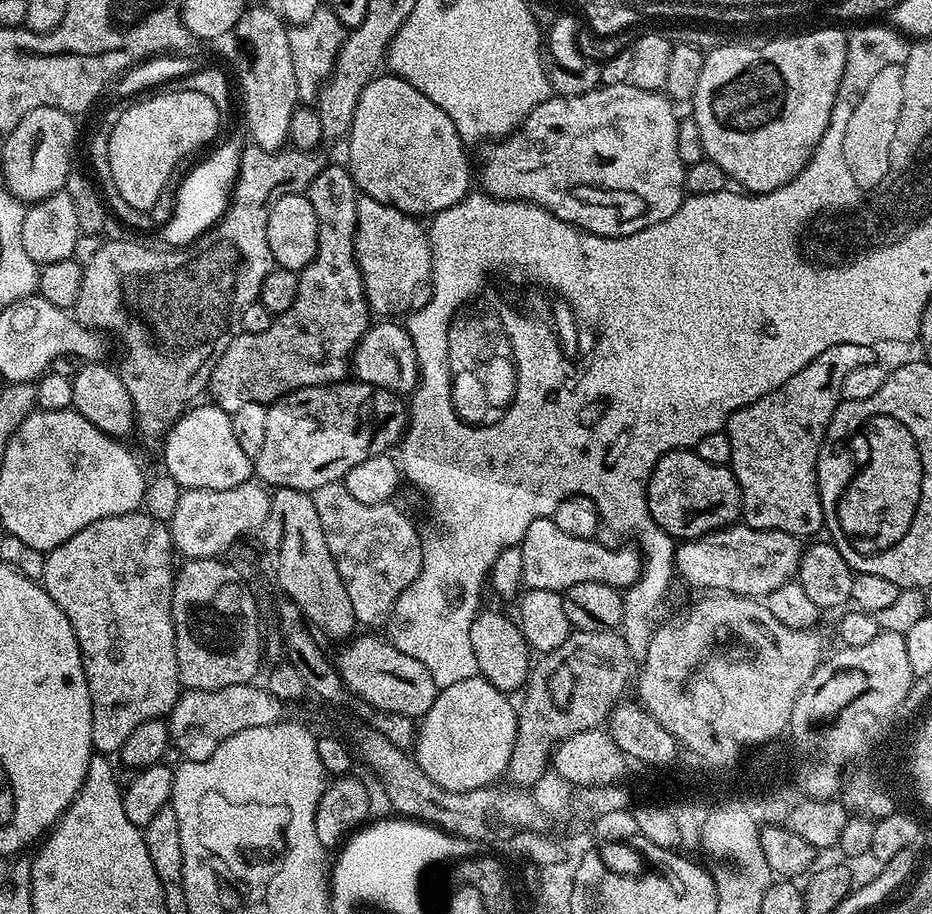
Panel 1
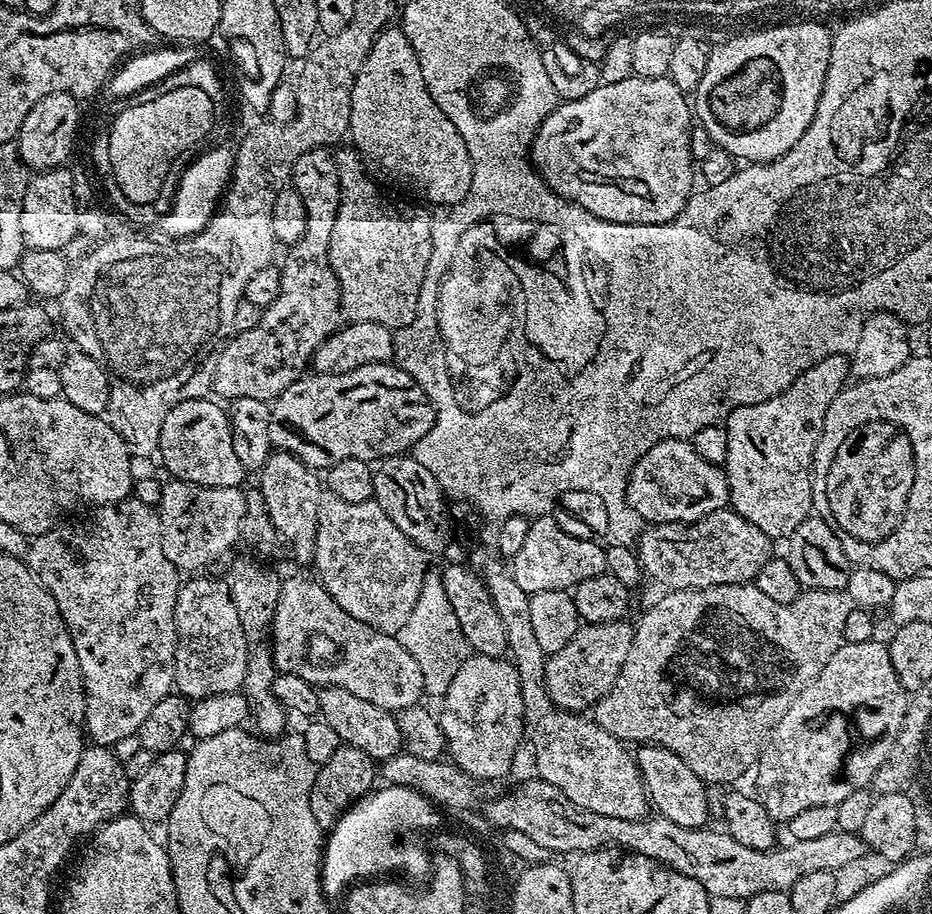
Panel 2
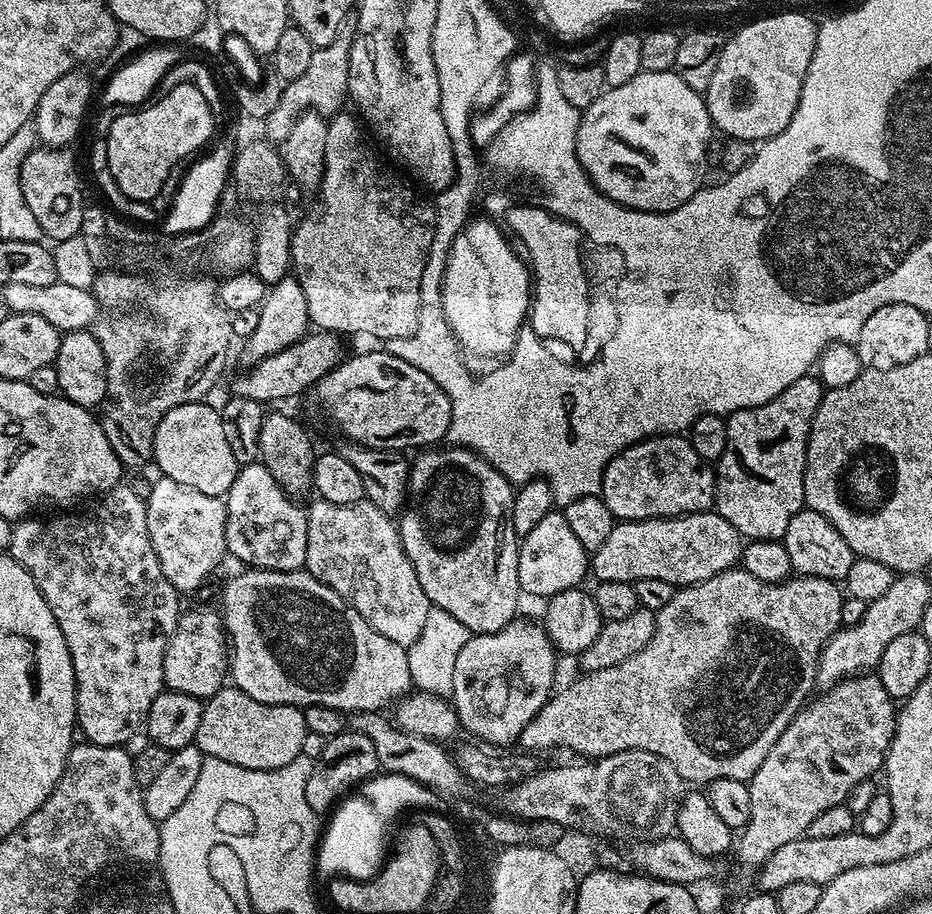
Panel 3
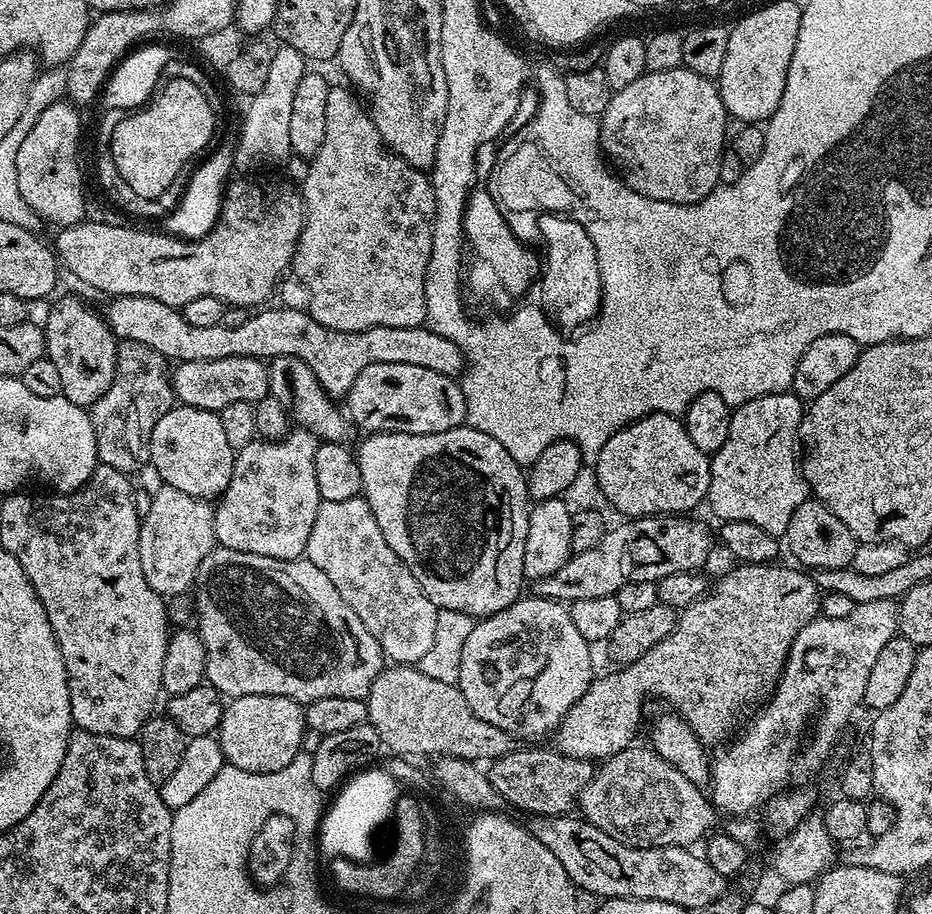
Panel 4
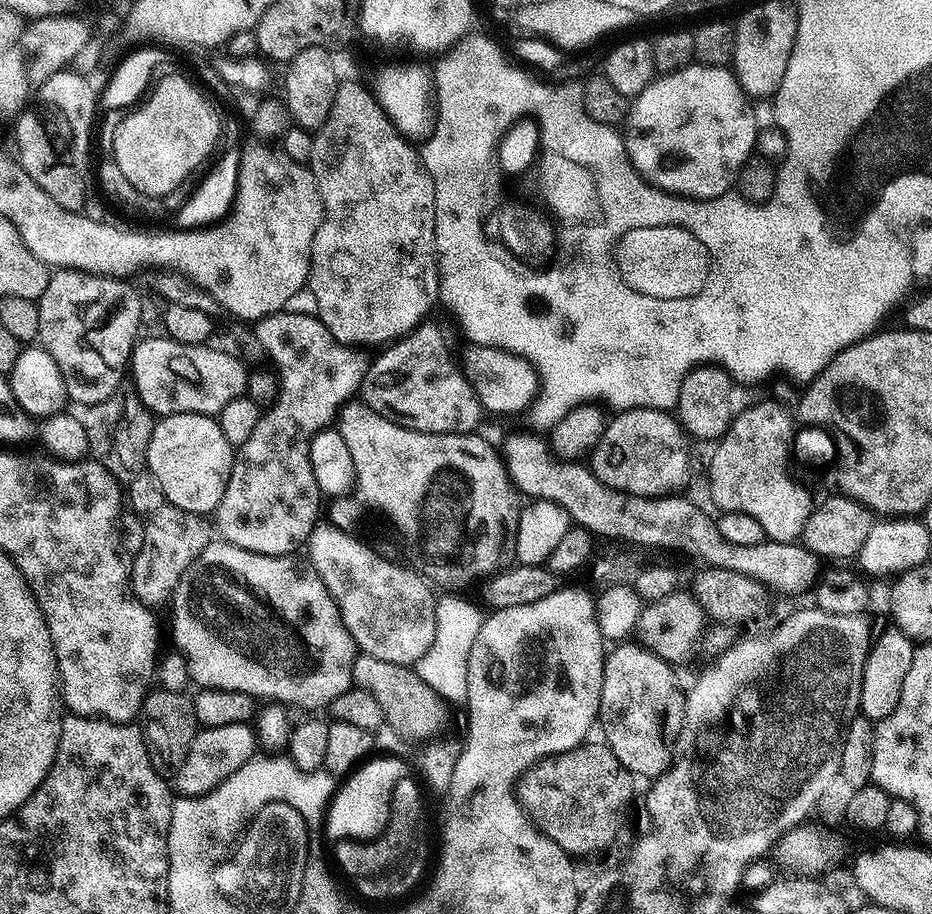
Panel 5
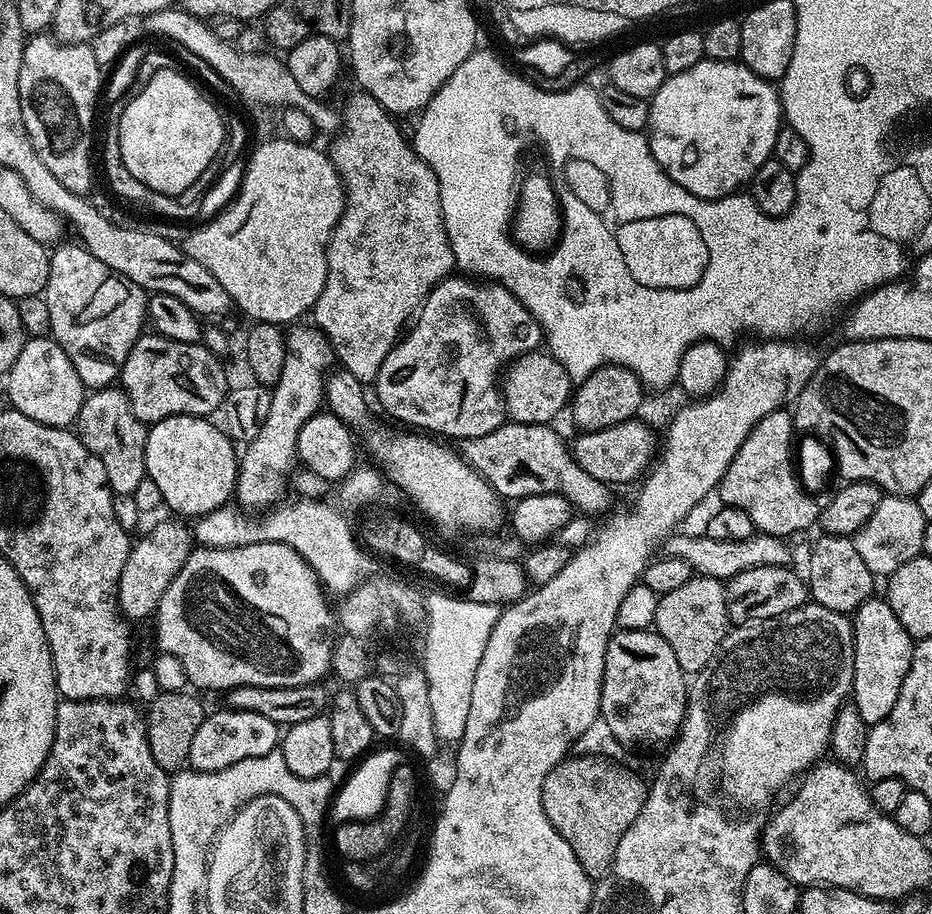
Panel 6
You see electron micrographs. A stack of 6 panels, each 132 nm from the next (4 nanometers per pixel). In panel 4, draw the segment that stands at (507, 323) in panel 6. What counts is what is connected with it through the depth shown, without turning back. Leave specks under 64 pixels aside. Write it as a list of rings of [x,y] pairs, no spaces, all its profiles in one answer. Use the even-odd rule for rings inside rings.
[[[371,364],[354,378],[346,397],[347,415],[351,423],[358,429],[365,428],[365,433],[397,432],[398,434],[438,434],[451,428],[459,428],[465,423],[468,411],[464,401],[464,391],[451,376],[443,376],[434,370],[426,370],[426,366],[406,366],[405,364]]]

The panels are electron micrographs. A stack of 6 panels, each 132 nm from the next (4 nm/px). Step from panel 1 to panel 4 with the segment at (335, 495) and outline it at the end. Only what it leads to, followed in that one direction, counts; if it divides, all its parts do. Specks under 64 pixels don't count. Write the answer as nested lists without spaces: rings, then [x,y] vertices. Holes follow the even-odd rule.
[[[363,495],[346,498],[346,502],[323,501],[318,510],[318,518],[314,518],[314,530],[310,530],[306,558],[334,582],[334,590],[342,594],[346,606],[362,618],[362,626],[374,634],[378,646],[382,646],[385,657],[396,666],[416,666],[422,658],[426,658],[426,650],[430,650],[434,642],[434,626],[436,625],[436,605],[426,598],[422,586],[410,574],[410,570],[390,550],[386,538],[382,538],[382,530],[378,530],[378,522],[370,510],[368,501]]]

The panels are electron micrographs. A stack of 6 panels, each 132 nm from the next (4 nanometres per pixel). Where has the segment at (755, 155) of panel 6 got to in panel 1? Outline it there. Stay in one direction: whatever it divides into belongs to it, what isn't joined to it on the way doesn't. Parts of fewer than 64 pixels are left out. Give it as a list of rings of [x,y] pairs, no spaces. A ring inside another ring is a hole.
[[[631,82],[627,84],[606,84],[594,89],[590,94],[577,96],[549,95],[547,100],[538,105],[531,114],[521,122],[520,127],[510,135],[489,143],[484,152],[484,169],[480,172],[483,191],[497,200],[523,200],[529,204],[539,204],[547,212],[557,216],[562,222],[573,224],[581,232],[593,232],[595,236],[629,236],[638,230],[646,230],[666,218],[670,218],[678,210],[678,206],[686,199],[684,186],[684,169],[686,165],[678,158],[678,115],[673,101],[663,91],[651,92],[638,90]]]

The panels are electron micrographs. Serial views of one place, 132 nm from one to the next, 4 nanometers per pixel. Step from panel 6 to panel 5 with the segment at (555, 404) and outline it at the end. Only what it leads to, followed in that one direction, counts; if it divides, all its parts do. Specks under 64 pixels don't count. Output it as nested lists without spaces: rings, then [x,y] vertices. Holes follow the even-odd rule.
[[[469,343],[467,347],[462,359],[462,371],[476,392],[481,409],[485,413],[497,412],[500,416],[512,416],[515,412],[527,413],[540,390],[540,380],[531,362],[501,348],[474,343]]]

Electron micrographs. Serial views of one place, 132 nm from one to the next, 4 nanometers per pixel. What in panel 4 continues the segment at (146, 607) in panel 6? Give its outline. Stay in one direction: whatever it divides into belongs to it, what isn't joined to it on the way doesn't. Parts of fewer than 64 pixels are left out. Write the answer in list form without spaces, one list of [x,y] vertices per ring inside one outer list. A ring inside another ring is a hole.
[[[167,486],[152,494],[150,514],[141,519],[138,554],[142,562],[142,574],[158,595],[165,598],[180,596],[196,582],[202,558],[217,547],[214,522],[216,513],[207,499]]]

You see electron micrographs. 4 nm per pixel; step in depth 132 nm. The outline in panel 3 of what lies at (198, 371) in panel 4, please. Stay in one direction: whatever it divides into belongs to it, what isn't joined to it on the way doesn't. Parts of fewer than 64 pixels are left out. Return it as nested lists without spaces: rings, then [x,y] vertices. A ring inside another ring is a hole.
[[[309,331],[298,342],[278,350],[278,354],[267,356],[264,360],[251,365],[241,376],[232,380],[231,395],[269,402],[268,400],[288,400],[299,392],[315,389],[326,374],[330,374],[346,359],[345,341],[335,332]]]

